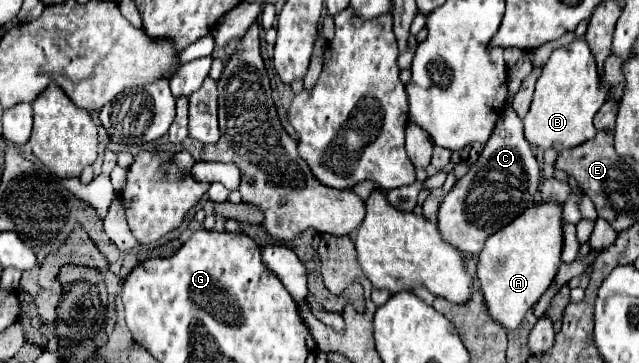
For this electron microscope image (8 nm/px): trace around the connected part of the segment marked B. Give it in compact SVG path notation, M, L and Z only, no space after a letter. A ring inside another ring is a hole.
M568 32L562 38L530 52L530 60L534 66L542 66L548 60L544 64L540 80L536 82L532 106L530 106L528 114L524 116L524 134L532 146L538 146L544 150L546 148L566 150L566 148L584 144L586 140L590 140L596 134L592 118L600 110L604 100L608 98L610 88L608 88L608 84L604 84L600 80L596 60L594 60L588 44L584 40L576 39L574 32ZM573 41L574 44L570 44L568 48L560 48Z

